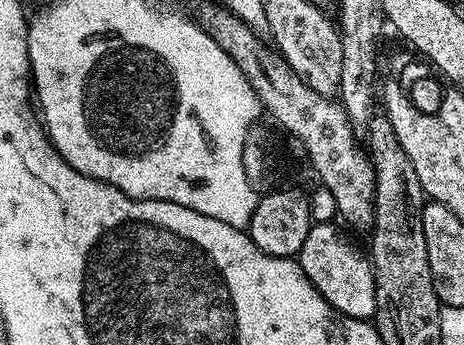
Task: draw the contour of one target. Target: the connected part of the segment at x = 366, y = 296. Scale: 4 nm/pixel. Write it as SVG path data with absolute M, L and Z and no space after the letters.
M314 223L297 255L297 263L309 283L332 305L349 318L372 319L376 315L372 261L365 257L339 232L336 223Z

